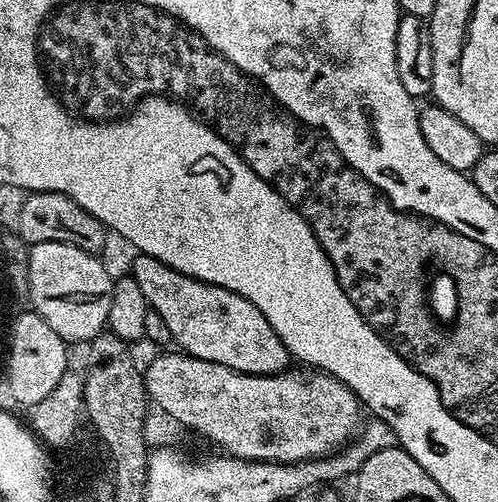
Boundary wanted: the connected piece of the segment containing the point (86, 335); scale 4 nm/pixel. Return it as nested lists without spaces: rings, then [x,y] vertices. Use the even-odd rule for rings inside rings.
[[[37,243],[30,246],[28,252],[28,298],[29,305],[38,313],[57,335],[61,335],[68,343],[83,341],[90,343],[98,333],[107,329],[109,303],[113,300],[115,281],[111,273],[99,262],[100,258],[94,253],[81,251],[81,247],[73,247],[69,243]]]

